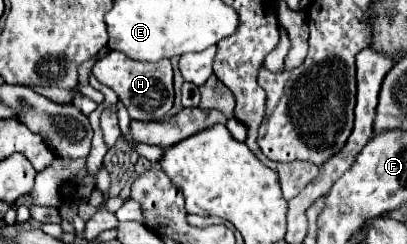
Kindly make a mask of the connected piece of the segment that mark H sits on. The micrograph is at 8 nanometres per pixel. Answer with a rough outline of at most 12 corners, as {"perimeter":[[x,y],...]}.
{"perimeter":[[111,51],[95,77],[131,119],[161,121],[173,107],[169,59],[135,61]]}

